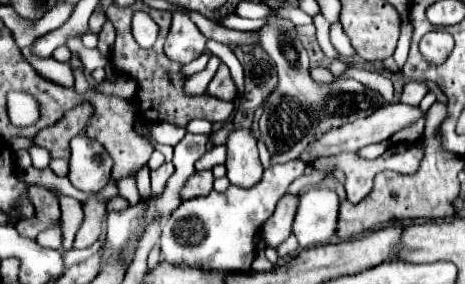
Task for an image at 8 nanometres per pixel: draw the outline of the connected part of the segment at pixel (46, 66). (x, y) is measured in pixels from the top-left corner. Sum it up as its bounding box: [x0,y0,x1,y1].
[21,44,73,88]

